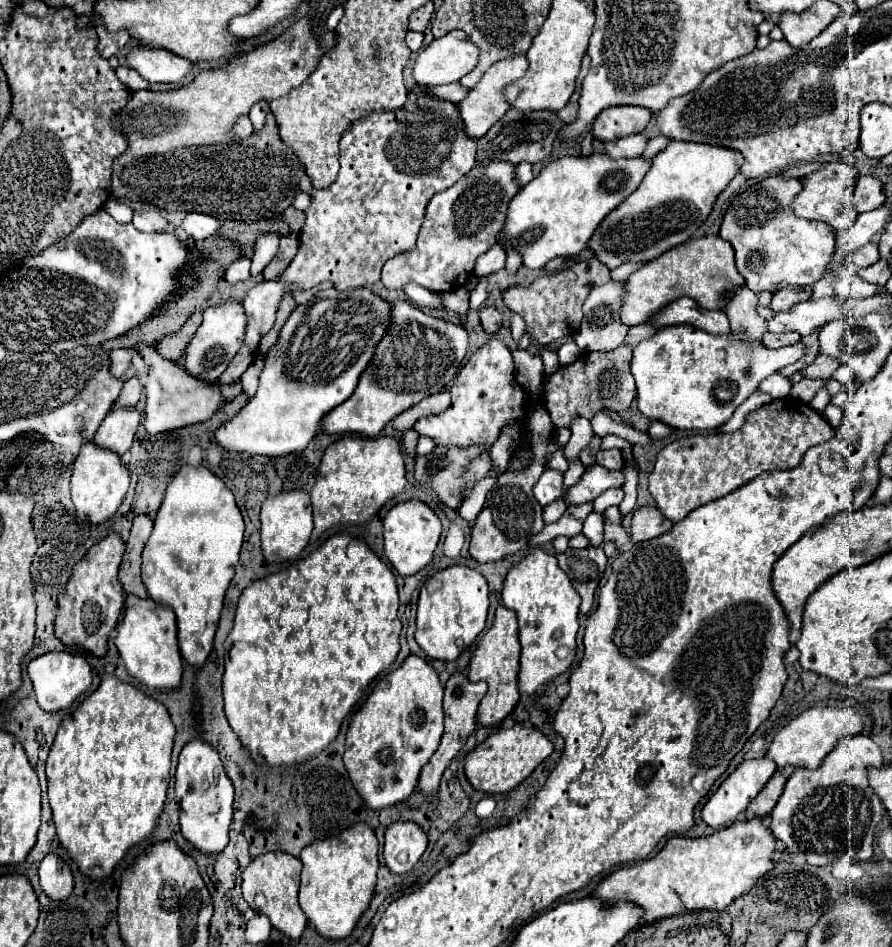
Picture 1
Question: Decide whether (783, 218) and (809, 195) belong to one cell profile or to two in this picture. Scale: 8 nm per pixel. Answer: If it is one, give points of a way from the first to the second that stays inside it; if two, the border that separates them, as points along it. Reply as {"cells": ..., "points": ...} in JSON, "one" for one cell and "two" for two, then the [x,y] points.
{"cells":"two","points":[[801,179],[802,189],[798,192],[798,195],[793,197],[790,208],[798,218],[822,221]]}

